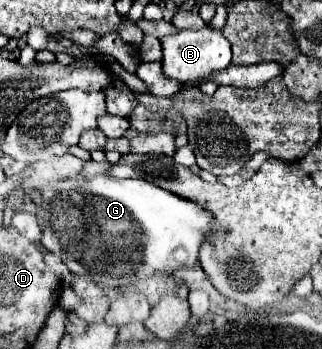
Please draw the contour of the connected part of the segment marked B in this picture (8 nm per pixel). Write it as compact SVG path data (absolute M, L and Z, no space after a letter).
M205 25L203 29L183 29L177 31L175 35L165 35L161 39L161 47L165 75L181 83L207 77L209 73L225 69L231 63L231 43L219 29L213 29L211 25Z

